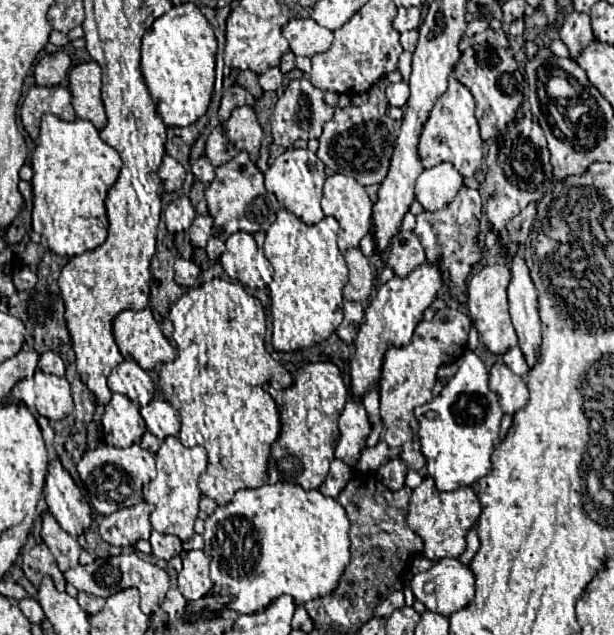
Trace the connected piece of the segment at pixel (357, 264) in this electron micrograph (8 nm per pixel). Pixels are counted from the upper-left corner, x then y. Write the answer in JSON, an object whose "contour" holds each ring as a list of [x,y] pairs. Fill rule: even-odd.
{"contour":[[[359,248],[347,250],[345,260],[349,266],[349,284],[343,290],[343,298],[365,302],[373,290],[373,270],[369,266],[369,260]]]}

